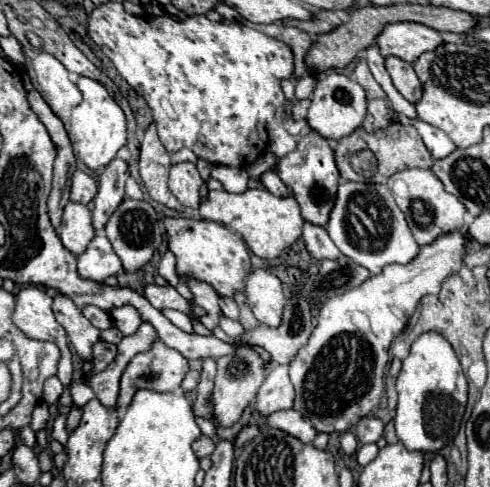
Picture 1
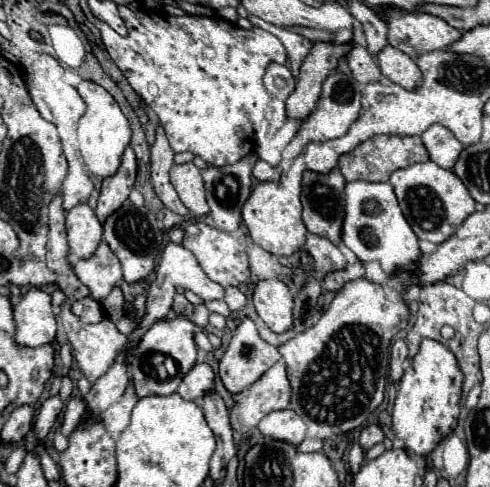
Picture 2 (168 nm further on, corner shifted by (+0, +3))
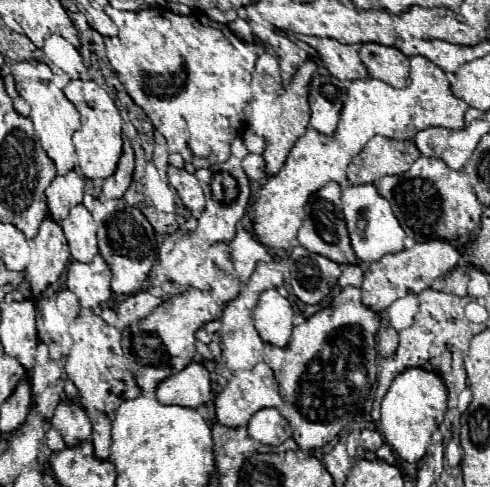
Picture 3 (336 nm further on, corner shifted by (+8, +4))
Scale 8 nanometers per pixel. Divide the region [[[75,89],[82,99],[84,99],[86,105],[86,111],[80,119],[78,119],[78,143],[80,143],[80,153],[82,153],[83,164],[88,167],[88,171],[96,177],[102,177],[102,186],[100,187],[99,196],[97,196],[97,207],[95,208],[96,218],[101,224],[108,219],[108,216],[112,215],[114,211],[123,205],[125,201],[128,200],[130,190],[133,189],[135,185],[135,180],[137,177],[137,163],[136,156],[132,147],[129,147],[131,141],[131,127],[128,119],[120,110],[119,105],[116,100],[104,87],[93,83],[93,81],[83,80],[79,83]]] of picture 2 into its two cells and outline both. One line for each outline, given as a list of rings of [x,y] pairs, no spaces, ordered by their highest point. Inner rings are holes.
[[[83,80],[75,89],[86,105],[86,111],[78,119],[78,143],[80,143],[80,153],[82,153],[83,164],[88,167],[88,171],[96,177],[102,179],[113,175],[121,163],[124,150],[128,148],[131,141],[131,127],[128,119],[120,110],[116,100],[104,87],[93,83],[93,81]]]
[[[132,147],[124,150],[120,166],[113,175],[104,178],[97,196],[96,218],[101,224],[112,215],[114,211],[128,200],[130,190],[135,185],[137,177],[136,156]]]

